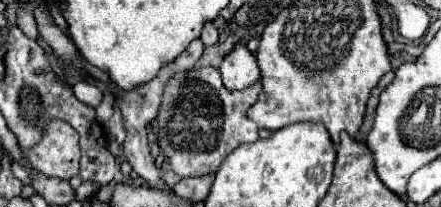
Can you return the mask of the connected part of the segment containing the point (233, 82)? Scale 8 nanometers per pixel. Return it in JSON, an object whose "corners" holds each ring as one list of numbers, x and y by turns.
{"corners":[[237,44,221,62,219,66,221,76,223,76,223,84,229,90,239,90,239,88,247,88,253,82,259,80,261,70,257,66,257,58,253,52,249,52,247,44]]}

